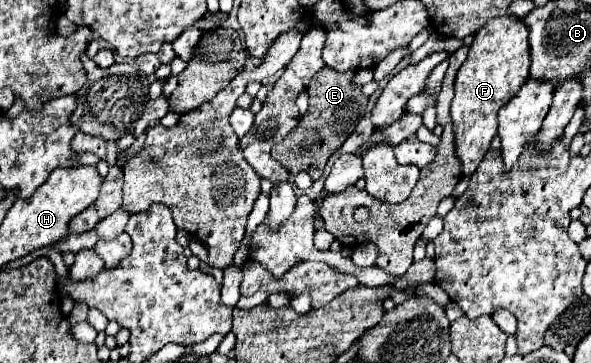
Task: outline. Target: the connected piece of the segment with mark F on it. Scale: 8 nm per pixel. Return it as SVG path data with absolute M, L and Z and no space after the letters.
M503 16L487 22L469 46L469 56L457 72L455 98L451 102L451 118L455 128L455 152L461 160L463 176L471 176L487 154L497 134L497 112L505 106L529 78L529 40L527 26L519 18Z

